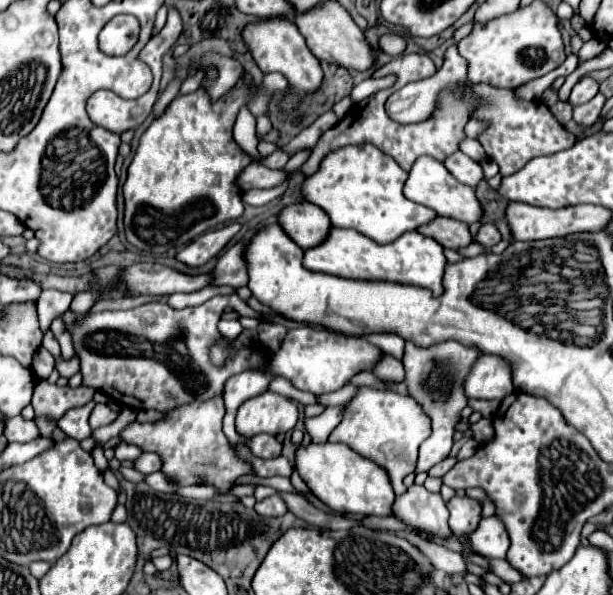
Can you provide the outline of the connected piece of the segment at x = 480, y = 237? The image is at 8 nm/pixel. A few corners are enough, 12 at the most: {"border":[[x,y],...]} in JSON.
{"border":[[493,223],[481,225],[477,241],[489,249],[501,241]]}

